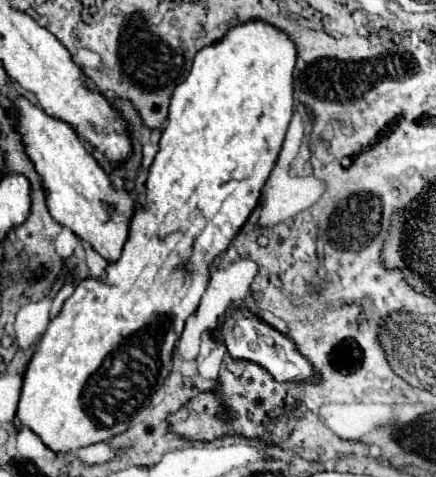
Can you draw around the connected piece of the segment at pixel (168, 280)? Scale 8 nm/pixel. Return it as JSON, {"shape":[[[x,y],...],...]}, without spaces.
{"shape":[[[246,21],[242,25],[236,25],[234,29],[230,29],[230,33],[226,33],[226,37],[222,37],[222,41],[216,41],[214,45],[206,45],[196,53],[190,75],[174,89],[170,113],[168,113],[168,125],[162,131],[162,139],[160,139],[160,151],[156,153],[154,163],[148,169],[146,209],[142,205],[136,205],[136,211],[130,221],[130,237],[124,245],[122,257],[116,263],[106,267],[106,271],[108,271],[106,281],[86,279],[76,287],[72,297],[64,303],[60,315],[50,321],[46,333],[42,335],[38,345],[34,347],[34,353],[32,353],[30,363],[26,367],[22,393],[20,393],[20,401],[18,401],[18,409],[16,409],[16,419],[22,429],[34,431],[42,439],[42,443],[48,449],[52,449],[54,453],[70,453],[80,447],[108,441],[108,439],[124,433],[130,427],[136,413],[140,411],[140,407],[144,409],[150,405],[154,393],[160,389],[160,385],[168,377],[168,363],[170,363],[170,357],[174,351],[174,343],[184,329],[184,321],[188,319],[188,315],[194,313],[200,297],[206,291],[208,265],[214,261],[216,255],[220,255],[222,251],[228,249],[228,245],[232,243],[236,233],[242,229],[244,221],[250,217],[252,209],[260,203],[262,189],[264,189],[268,177],[278,161],[278,153],[282,149],[284,135],[290,125],[292,109],[294,109],[294,95],[292,93],[294,93],[296,59],[298,59],[298,47],[294,45],[294,39],[286,31],[278,29],[276,25],[270,25],[268,21]]]}

